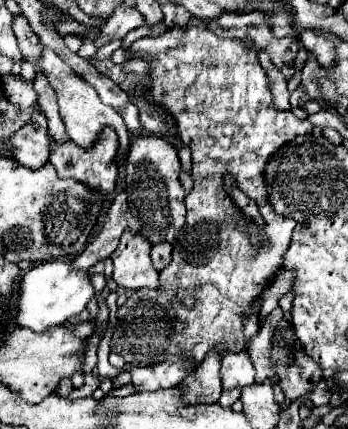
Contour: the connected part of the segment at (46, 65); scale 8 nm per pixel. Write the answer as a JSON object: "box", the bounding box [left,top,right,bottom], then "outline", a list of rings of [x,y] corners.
{"box":[38,46,130,164],"outline":[[[42,46],[42,56],[38,60],[38,70],[48,78],[48,84],[56,90],[60,116],[62,116],[62,122],[66,126],[66,134],[70,136],[70,140],[76,142],[78,146],[86,148],[86,146],[90,146],[94,142],[94,138],[98,138],[98,132],[104,126],[112,126],[116,130],[116,134],[118,134],[118,140],[120,140],[118,164],[122,164],[122,158],[126,154],[126,146],[130,144],[130,136],[128,136],[126,124],[122,122],[120,114],[116,114],[116,110],[110,110],[110,106],[102,104],[98,94],[94,94],[94,88],[88,86],[74,70],[70,70],[70,66],[66,66],[62,62],[62,58],[58,58],[58,54],[54,54],[54,50],[50,50],[48,46]]]}

